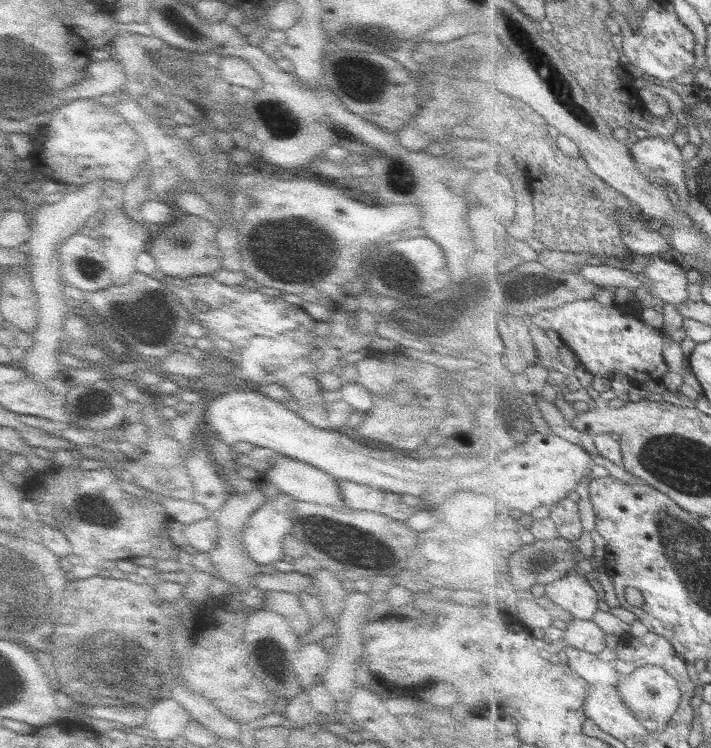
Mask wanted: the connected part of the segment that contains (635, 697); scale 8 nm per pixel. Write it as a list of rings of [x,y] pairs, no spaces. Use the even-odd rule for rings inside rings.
[[[656,665],[640,667],[630,676],[626,676],[625,680],[618,684],[618,691],[622,699],[630,705],[634,715],[652,732],[668,727],[670,719],[678,713],[682,699],[684,699],[678,679],[672,676],[666,668]]]

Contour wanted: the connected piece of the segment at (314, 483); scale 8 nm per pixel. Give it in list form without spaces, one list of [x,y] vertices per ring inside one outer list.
[[[279,456],[262,480],[274,482],[280,492],[290,494],[298,501],[345,507],[341,485],[334,476],[289,457]]]

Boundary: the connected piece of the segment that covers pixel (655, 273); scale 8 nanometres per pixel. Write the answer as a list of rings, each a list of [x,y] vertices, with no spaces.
[[[654,254],[652,260],[642,271],[652,281],[651,293],[654,299],[676,306],[686,304],[690,278],[682,270],[676,256]]]

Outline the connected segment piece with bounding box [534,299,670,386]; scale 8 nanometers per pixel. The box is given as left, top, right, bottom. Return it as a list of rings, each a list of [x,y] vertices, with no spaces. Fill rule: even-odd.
[[[596,299],[568,302],[554,310],[544,310],[534,316],[534,322],[545,332],[555,330],[565,345],[580,356],[582,364],[592,373],[600,386],[606,386],[618,372],[628,374],[637,384],[638,374],[647,372],[654,381],[670,372],[664,357],[668,338],[659,328],[646,326],[640,318],[622,310],[622,305],[604,306]]]

